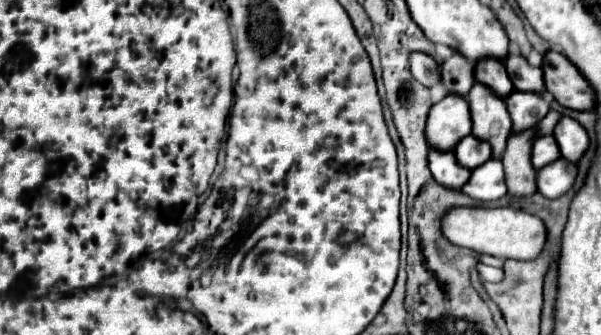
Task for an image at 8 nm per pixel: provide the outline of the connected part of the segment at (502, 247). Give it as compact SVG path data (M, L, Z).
M452 207L442 217L442 235L458 247L504 259L534 259L546 243L542 221L512 207Z

